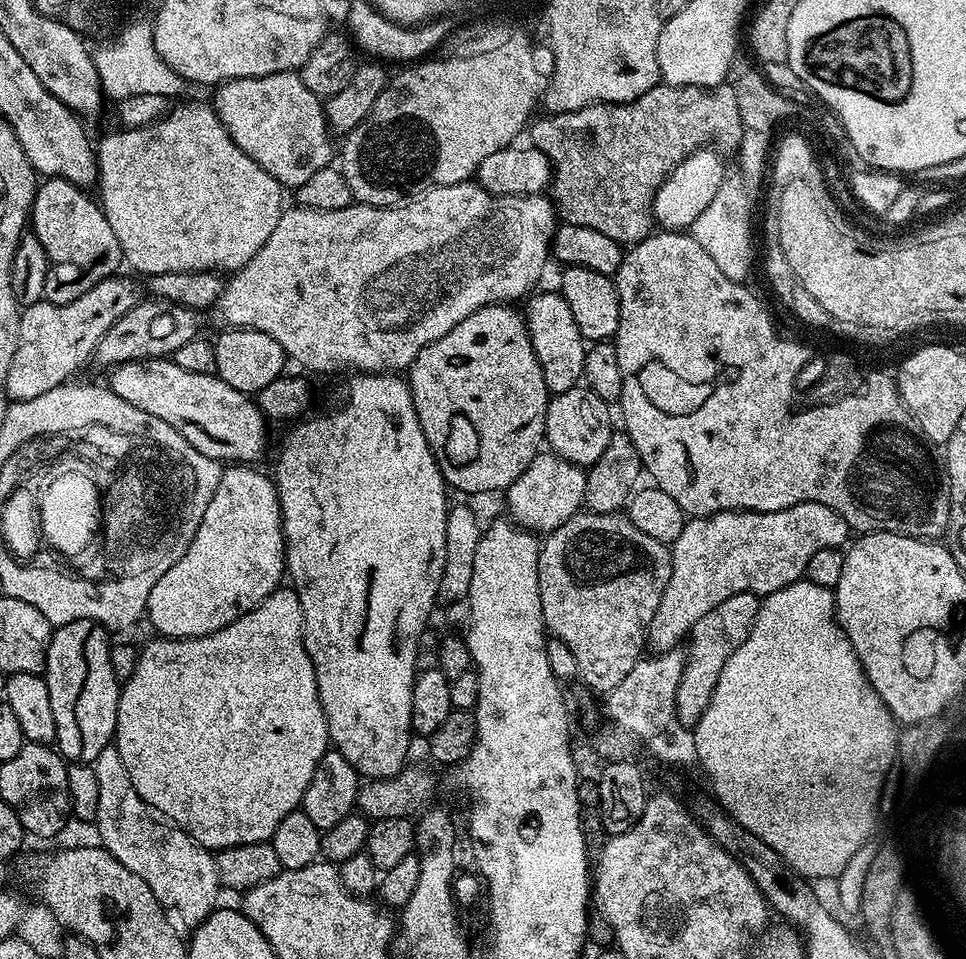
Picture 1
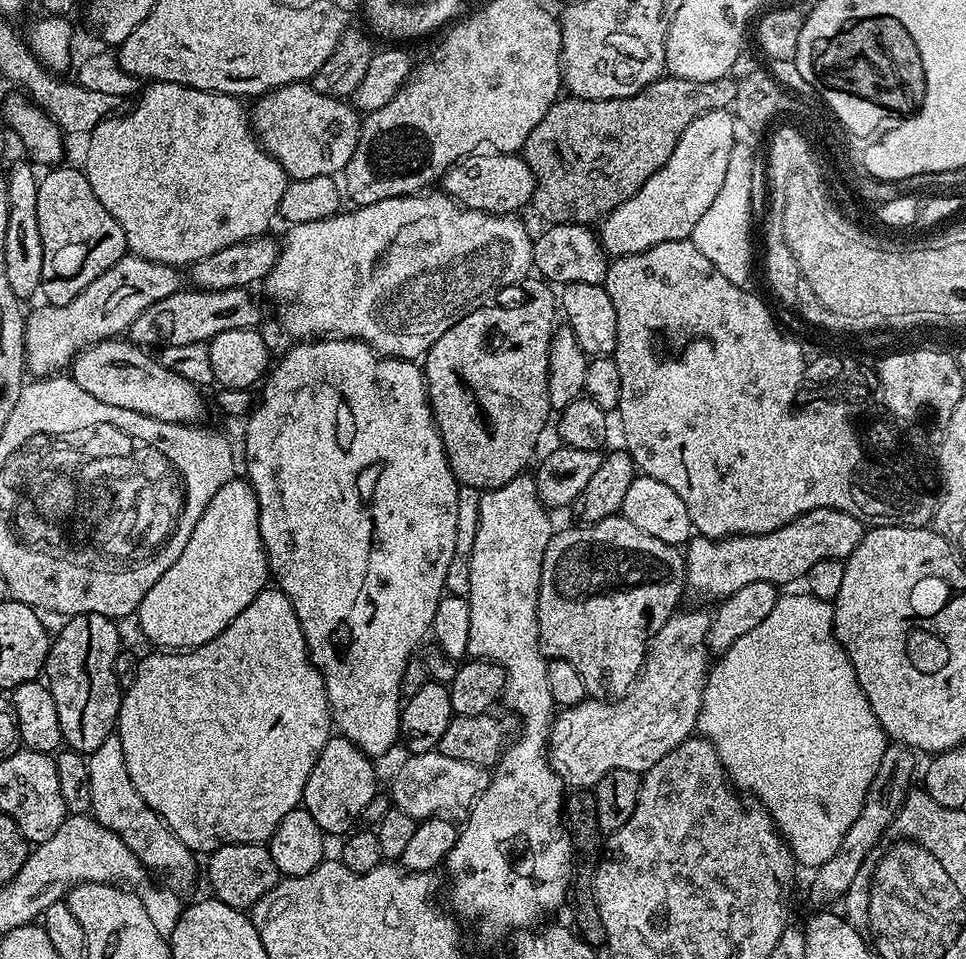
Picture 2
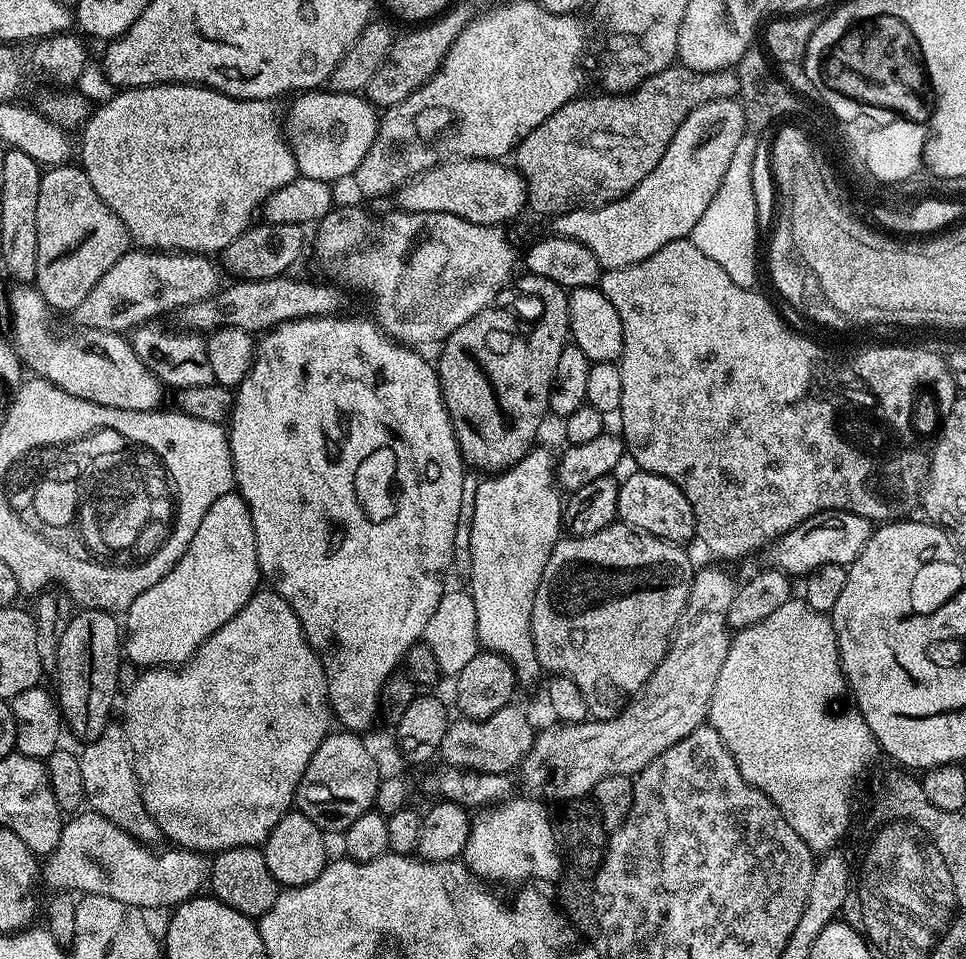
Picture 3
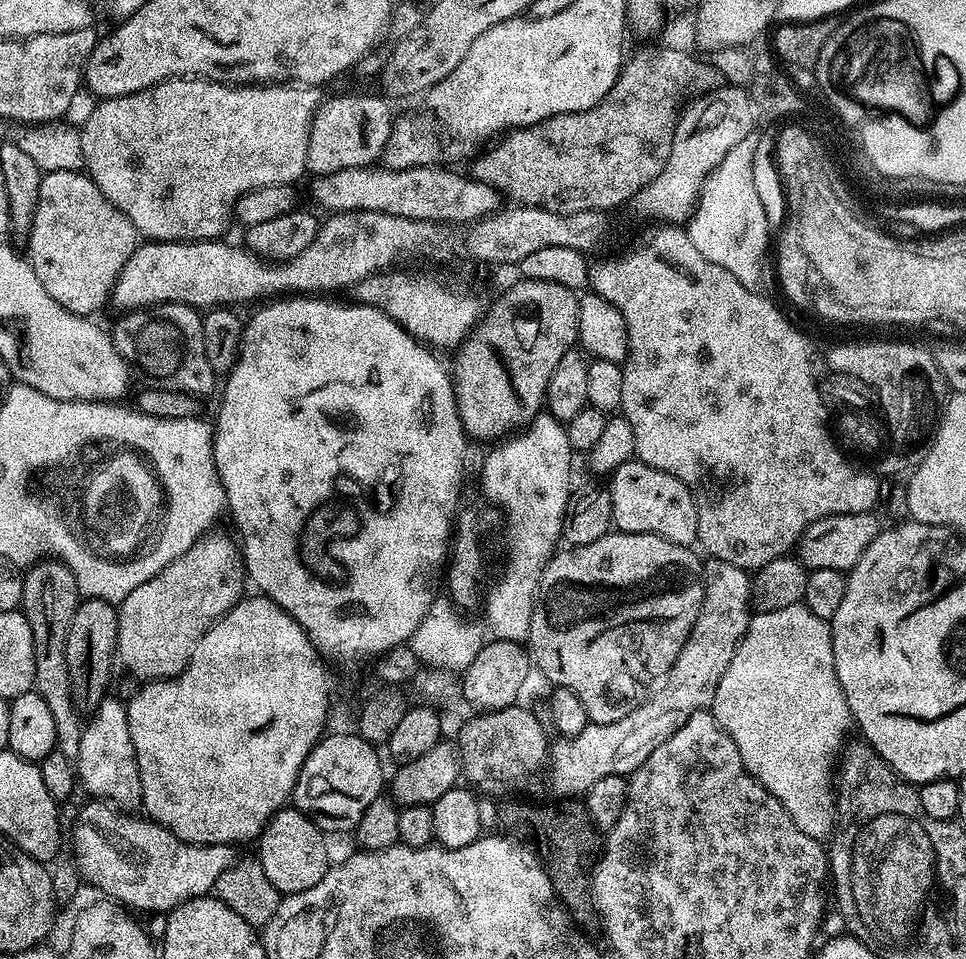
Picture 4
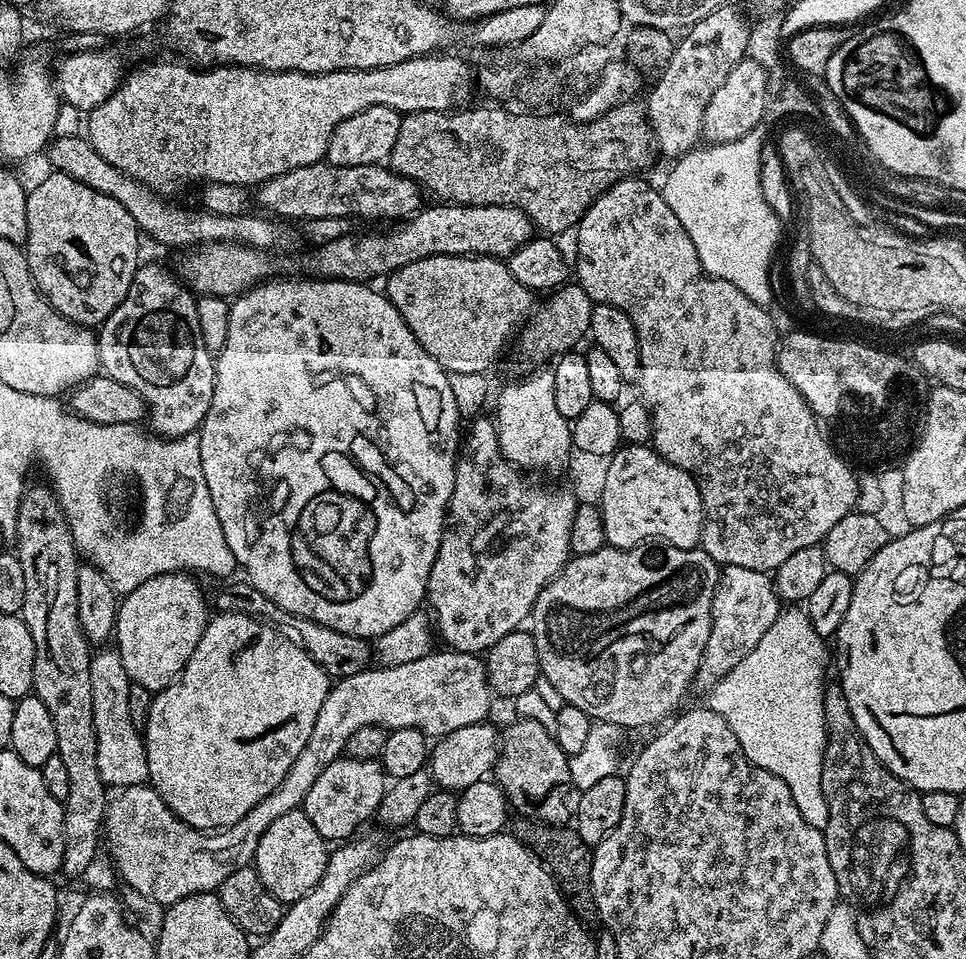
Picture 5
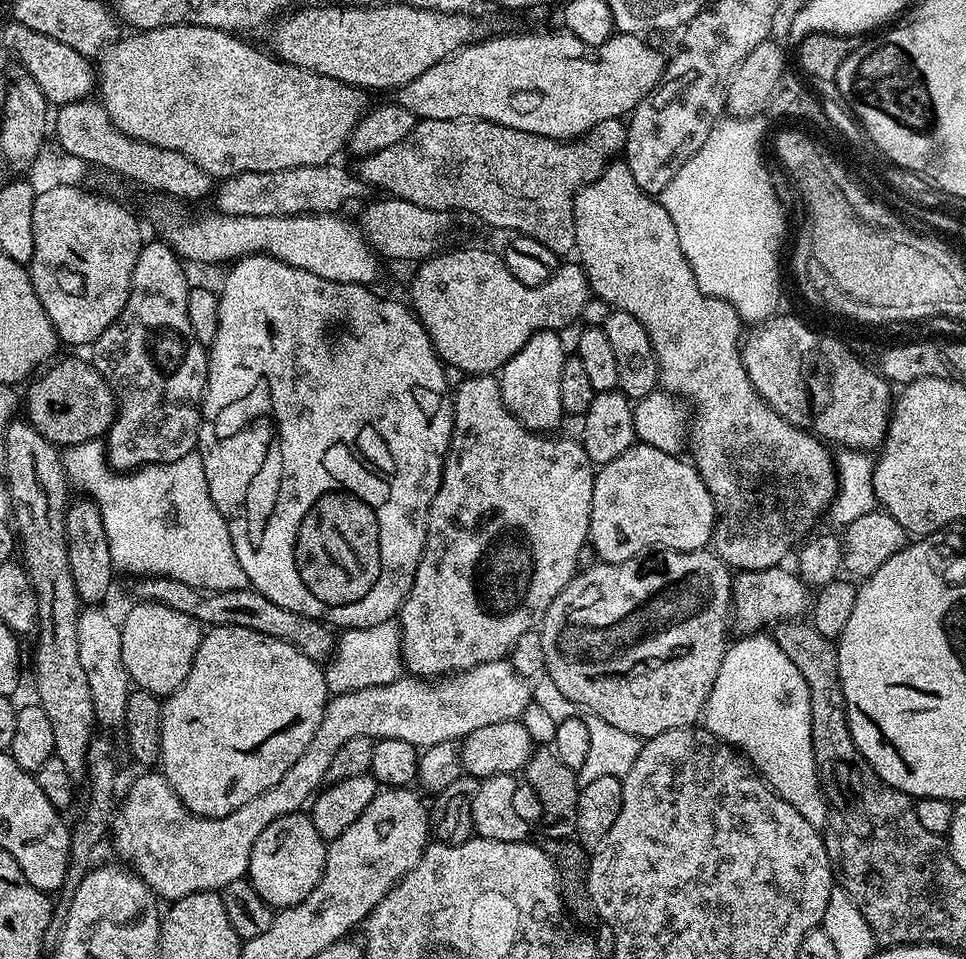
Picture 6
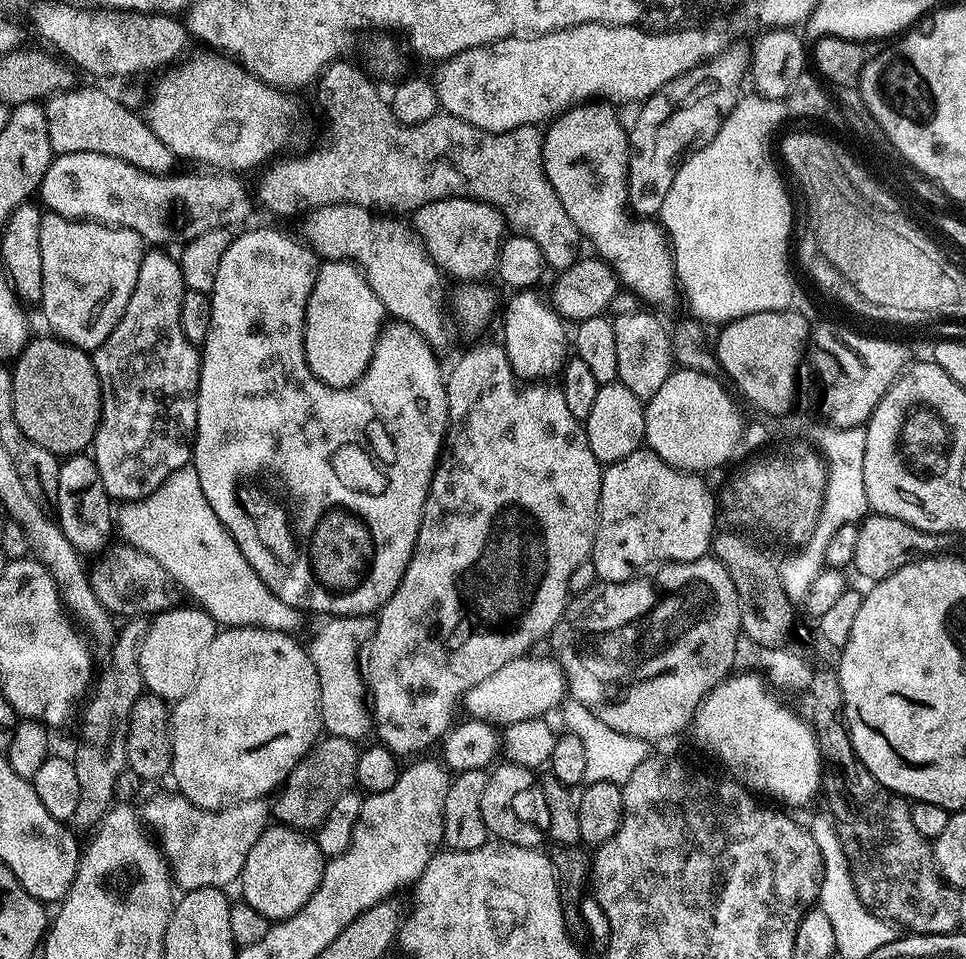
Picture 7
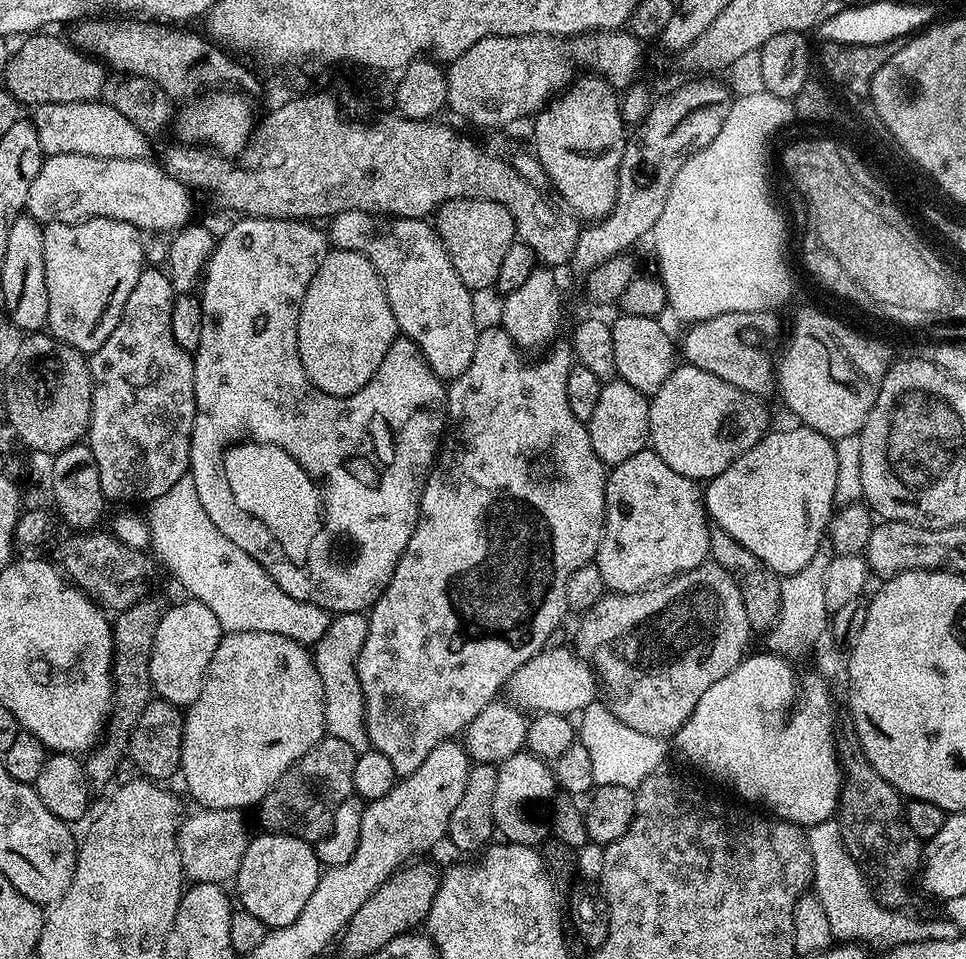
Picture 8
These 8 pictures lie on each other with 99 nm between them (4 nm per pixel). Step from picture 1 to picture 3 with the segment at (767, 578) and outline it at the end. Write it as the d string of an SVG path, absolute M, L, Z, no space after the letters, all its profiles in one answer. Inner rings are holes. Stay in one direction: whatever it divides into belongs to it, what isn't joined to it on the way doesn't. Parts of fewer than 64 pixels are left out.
M830 510L819 512L806 518L797 528L792 528L778 541L780 560L783 571L796 578L803 578L818 566L827 564L852 564L858 554L870 542L874 531L873 521L862 518L862 514L854 514L846 510Z

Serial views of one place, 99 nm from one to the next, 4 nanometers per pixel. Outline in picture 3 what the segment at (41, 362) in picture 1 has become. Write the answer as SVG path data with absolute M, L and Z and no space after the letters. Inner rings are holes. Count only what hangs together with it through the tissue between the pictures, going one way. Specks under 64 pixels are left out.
M129 250L102 274L94 290L90 290L88 297L80 303L78 315L87 327L124 334L138 324L163 317L160 316L163 312L172 312L175 308L191 309L215 296L222 288L220 272L212 260L215 259L198 252Z

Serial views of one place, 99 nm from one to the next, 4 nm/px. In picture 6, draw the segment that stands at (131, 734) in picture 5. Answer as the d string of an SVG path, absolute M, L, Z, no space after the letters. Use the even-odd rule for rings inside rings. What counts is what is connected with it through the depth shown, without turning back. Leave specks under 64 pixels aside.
M88 606L81 611L78 618L78 662L82 662L82 670L86 670L86 683L90 686L90 698L94 702L99 727L119 729L126 718L130 681L122 662L120 624L112 621L102 609L100 606Z

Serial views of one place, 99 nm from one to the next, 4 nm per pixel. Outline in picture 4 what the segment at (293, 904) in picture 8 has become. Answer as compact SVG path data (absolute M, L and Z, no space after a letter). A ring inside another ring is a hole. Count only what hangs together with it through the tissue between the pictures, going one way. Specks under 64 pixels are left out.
M285 806L268 819L268 825L258 837L260 853L258 859L262 870L266 870L266 878L274 882L274 886L282 894L310 890L310 886L318 886L328 873L328 844L325 833L304 812L294 806Z

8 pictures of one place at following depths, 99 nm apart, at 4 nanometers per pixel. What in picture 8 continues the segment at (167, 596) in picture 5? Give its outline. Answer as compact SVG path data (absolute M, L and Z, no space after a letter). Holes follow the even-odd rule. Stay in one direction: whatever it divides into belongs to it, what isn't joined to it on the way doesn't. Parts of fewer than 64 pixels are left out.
M184 598L181 604L163 609L158 630L154 634L154 646L150 654L150 678L155 695L177 706L193 704L204 685L210 658L218 650L222 629L214 610L200 600Z

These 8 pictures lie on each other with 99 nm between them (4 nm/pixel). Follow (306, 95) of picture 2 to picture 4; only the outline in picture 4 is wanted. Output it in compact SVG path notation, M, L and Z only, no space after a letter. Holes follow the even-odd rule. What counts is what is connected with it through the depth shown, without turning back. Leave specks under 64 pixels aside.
M383 95L338 96L321 103L312 120L312 137L308 143L309 173L316 176L334 174L338 170L366 168L383 157L384 147L392 133L394 111Z

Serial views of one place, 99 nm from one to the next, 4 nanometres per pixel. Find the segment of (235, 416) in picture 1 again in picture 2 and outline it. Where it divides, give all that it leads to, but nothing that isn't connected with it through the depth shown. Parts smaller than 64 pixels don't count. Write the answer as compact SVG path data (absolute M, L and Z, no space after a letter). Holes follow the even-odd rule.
M124 338L100 340L97 344L91 344L83 352L77 354L76 359L70 365L70 375L86 394L98 398L98 402L106 402L106 406L122 406L122 410L134 410L143 416L158 418L162 422L171 424L199 425L204 416L204 396L197 385L191 384L186 378L182 378L166 370L159 359L147 356L149 354L143 347L137 347Z

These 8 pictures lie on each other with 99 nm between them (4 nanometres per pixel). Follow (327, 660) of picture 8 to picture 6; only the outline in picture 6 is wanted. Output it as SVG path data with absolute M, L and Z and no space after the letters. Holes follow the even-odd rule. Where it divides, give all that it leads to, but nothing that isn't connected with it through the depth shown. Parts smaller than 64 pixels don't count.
M395 619L378 622L378 626L341 631L330 659L323 665L326 686L332 694L386 686L405 668L400 650L400 625Z

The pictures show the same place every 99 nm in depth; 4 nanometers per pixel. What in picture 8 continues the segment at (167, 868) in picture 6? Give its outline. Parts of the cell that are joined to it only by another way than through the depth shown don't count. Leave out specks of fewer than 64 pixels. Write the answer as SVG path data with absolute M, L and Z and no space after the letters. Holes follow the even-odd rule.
M571 647L558 649L545 648L530 662L526 662L508 679L506 692L521 709L532 714L559 712L561 714L579 713L598 696L598 681L591 668L576 655ZM238 808L196 811L200 812L179 821L176 834L184 875L197 884L223 885L224 880L231 881L235 877L238 866L242 866L242 854L246 854L250 831L248 832L248 824L244 821L245 813Z

